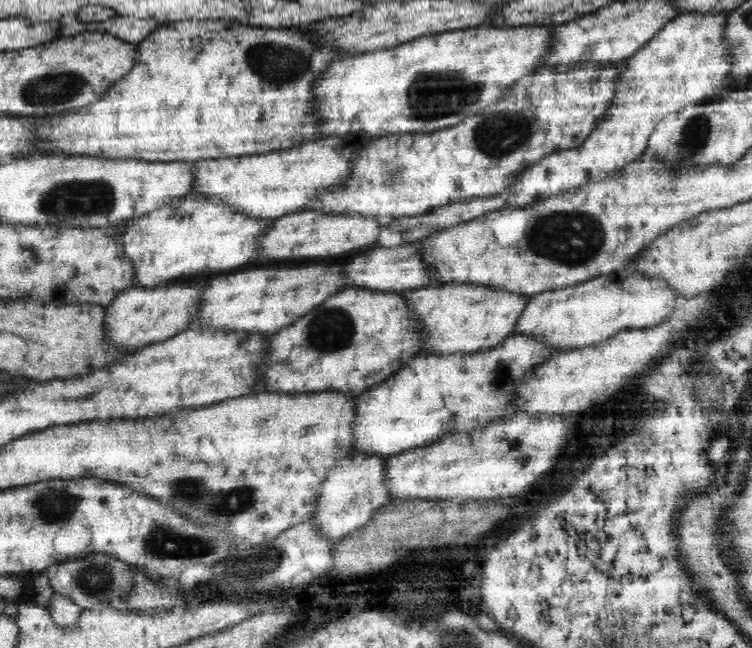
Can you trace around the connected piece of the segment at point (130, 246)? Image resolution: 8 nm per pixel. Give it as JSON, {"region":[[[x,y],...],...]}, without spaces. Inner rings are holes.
{"region":[[[194,191],[178,198],[168,206],[159,206],[154,212],[142,215],[138,219],[132,219],[121,235],[123,252],[131,260],[135,269],[132,286],[166,287],[172,282],[176,282],[178,277],[222,272],[222,270],[238,268],[238,266],[244,266],[253,260],[256,261],[256,258],[259,257],[262,236],[267,234],[266,230],[272,222],[273,219],[257,219],[240,213],[238,209],[226,202],[208,201],[206,197],[196,194]]]}

